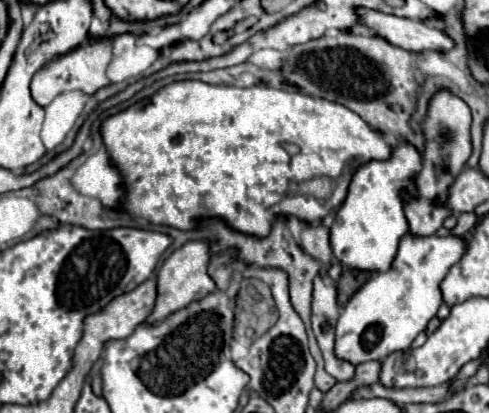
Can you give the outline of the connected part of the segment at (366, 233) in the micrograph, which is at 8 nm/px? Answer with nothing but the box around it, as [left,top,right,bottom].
[332,141,422,271]

